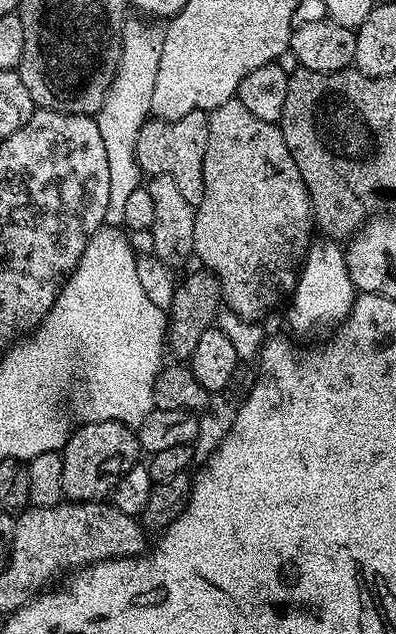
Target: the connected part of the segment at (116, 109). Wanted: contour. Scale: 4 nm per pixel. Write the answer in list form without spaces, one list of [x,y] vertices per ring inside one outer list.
[[[127,19],[122,25],[122,56],[118,59],[118,73],[114,75],[112,86],[102,103],[102,111],[96,119],[100,126],[100,138],[108,154],[108,194],[107,221],[121,221],[124,202],[143,183],[144,173],[136,158],[136,138],[151,115],[152,90],[156,86],[156,70],[160,66],[160,40],[141,19]]]

